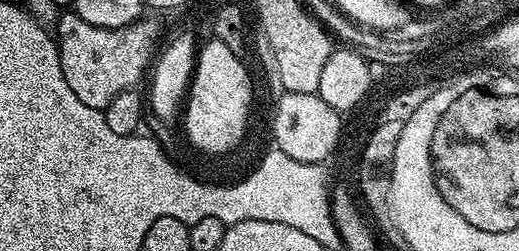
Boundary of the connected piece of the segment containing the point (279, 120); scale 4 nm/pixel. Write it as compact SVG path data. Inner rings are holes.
M282 92L279 95L278 105L274 108L274 140L277 151L288 154L288 158L296 158L296 162L305 164L322 164L330 155L337 153L340 148L340 141L344 136L343 117L339 111L324 98L320 98L317 92L312 94L296 94L295 92Z

